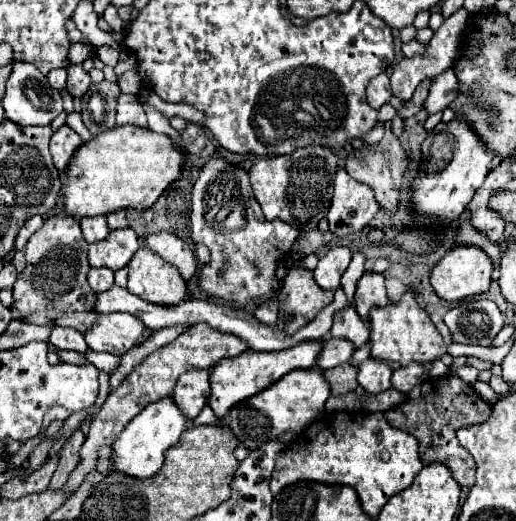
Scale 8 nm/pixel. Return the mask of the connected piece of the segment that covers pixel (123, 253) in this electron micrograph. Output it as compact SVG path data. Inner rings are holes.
M124 227L124 229L110 231L106 239L90 245L90 253L88 253L90 265L118 271L128 265L128 261L138 251L138 247L140 243L134 229Z

